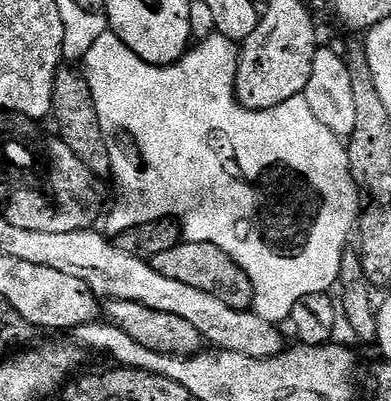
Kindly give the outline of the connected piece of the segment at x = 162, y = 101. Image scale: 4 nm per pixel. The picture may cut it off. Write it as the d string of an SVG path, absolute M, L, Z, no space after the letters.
M108 30L105 34L101 34L101 38L97 38L97 42L93 42L93 46L89 50L89 54L85 54L85 58L81 62L81 72L88 82L89 90L92 91L93 106L97 112L97 118L100 119L101 130L104 132L107 138L113 138L118 132L124 132L127 136L132 136L135 139L135 144L139 147L139 152L119 152L119 148L115 142L109 143L108 152L111 155L111 176L115 184L119 187L119 197L115 200L115 205L111 208L111 213L107 216L107 228L106 231L111 234L118 234L129 230L130 228L137 227L138 224L144 224L150 220L156 218L174 218L179 221L181 225L181 236L186 242L209 242L213 246L217 246L221 250L225 250L225 254L229 254L229 258L233 258L237 262L237 266L241 266L241 270L245 270L245 274L249 274L249 278L253 282L253 290L255 291L255 302L253 310L261 318L265 318L265 322L279 326L290 317L291 311L297 302L309 294L317 294L318 292L330 293L332 289L339 283L339 270L341 268L341 262L343 261L343 253L348 251L350 242L353 240L353 233L356 231L359 218L361 215L361 197L359 195L359 189L356 188L353 178L351 177L351 171L349 170L349 160L347 158L347 149L344 141L333 135L329 130L329 126L321 126L321 122L317 122L317 118L313 118L313 110L309 110L309 102L306 98L301 96L294 96L289 98L289 102L281 102L281 106L273 106L269 110L249 110L244 108L235 98L235 75L237 74L237 66L239 65L239 48L236 41L225 38L218 34L210 36L207 40L198 41L194 46L188 47L187 53L177 61L175 64L150 64L145 62L141 58L137 58L137 54L133 54L133 50L129 50L129 46L125 46L125 42L121 42L121 38L117 38L117 34Z

